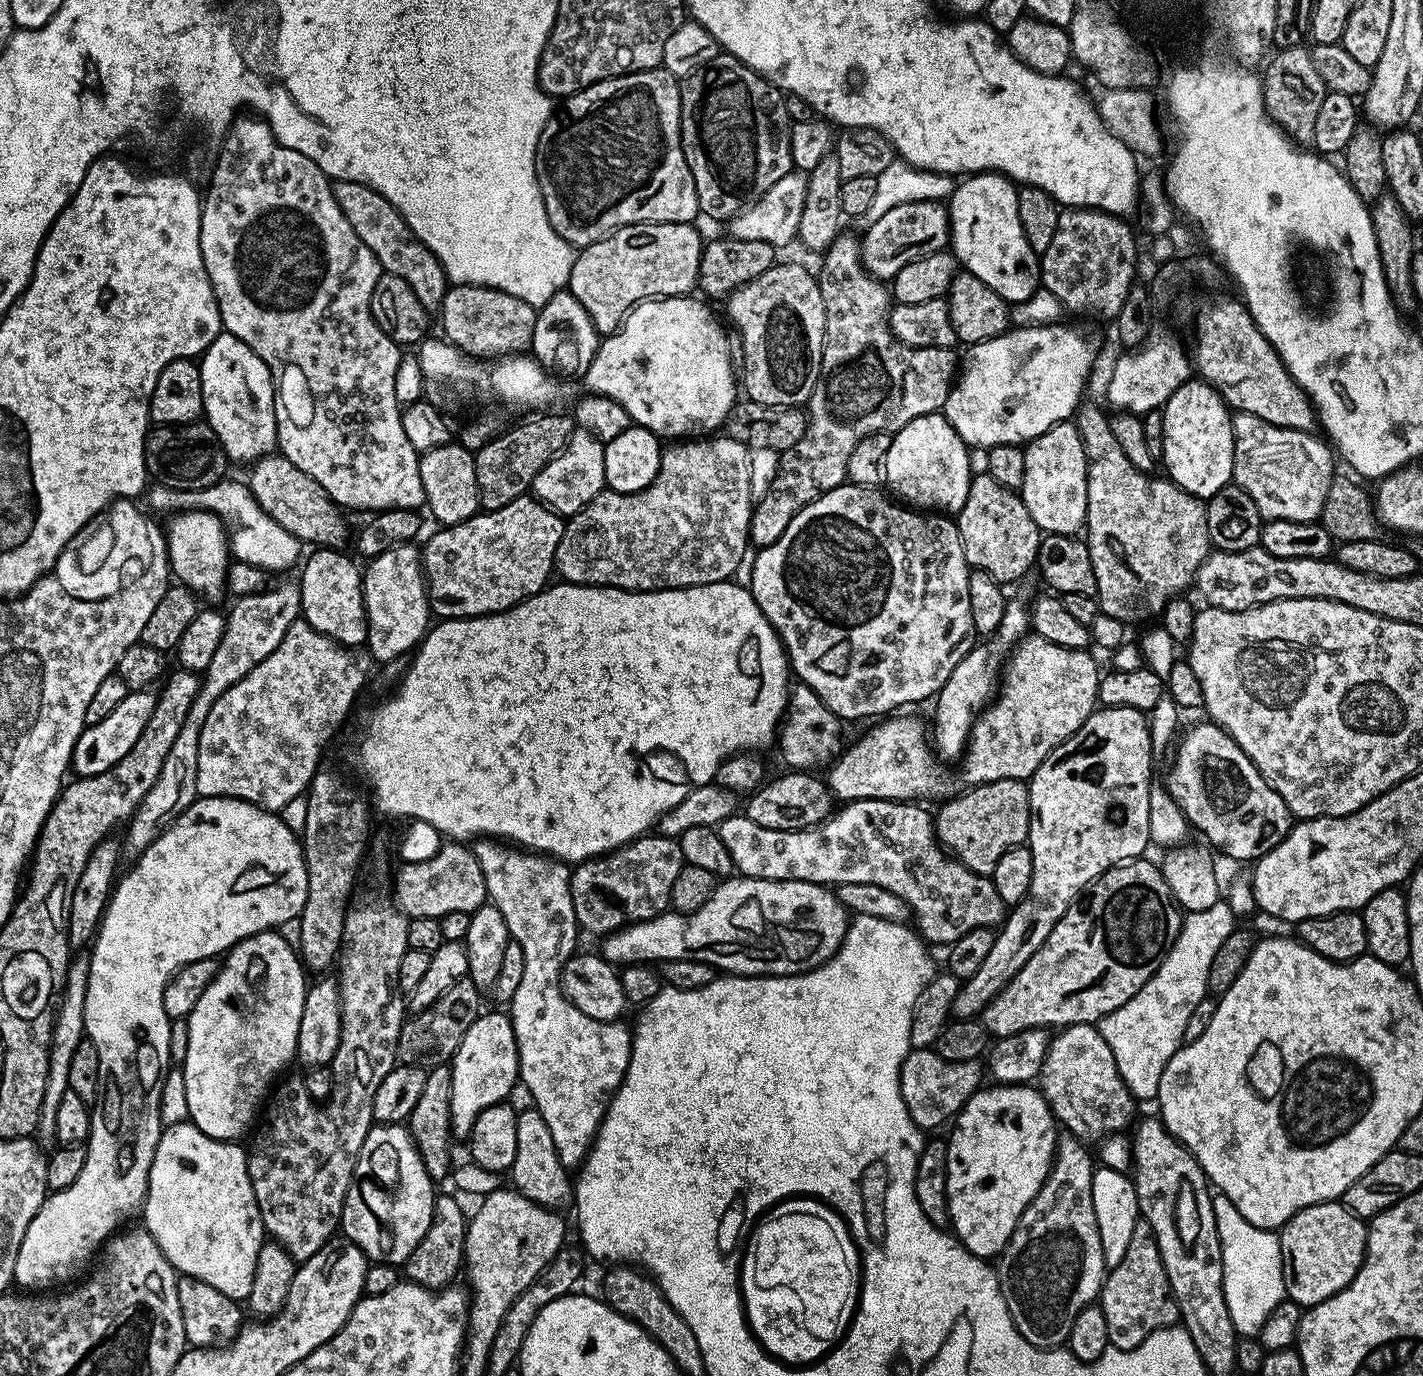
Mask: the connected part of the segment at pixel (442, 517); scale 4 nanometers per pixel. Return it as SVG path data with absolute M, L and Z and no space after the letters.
M458 442L438 446L420 456L420 473L424 487L424 502L427 511L432 511L437 525L461 524L481 511L473 449L464 448Z

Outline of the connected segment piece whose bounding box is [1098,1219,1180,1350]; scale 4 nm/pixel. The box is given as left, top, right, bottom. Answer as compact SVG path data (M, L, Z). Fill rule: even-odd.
M1141 1219L1134 1226L1134 1235L1131 1236L1130 1246L1126 1249L1126 1258L1122 1258L1122 1262L1118 1262L1118 1266L1114 1266L1105 1275L1098 1303L1102 1314L1106 1314L1108 1343L1118 1350L1134 1350L1150 1334L1154 1334L1163 1328L1171 1328L1180 1324L1180 1307L1176 1299L1172 1297L1172 1287L1160 1257L1158 1242L1150 1230L1150 1222Z

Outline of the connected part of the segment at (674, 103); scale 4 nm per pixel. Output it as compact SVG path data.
M663 66L631 72L625 76L615 76L576 92L563 101L564 109L557 111L542 130L540 141L536 147L536 177L540 193L546 206L546 214L550 218L550 226L566 243L579 250L596 240L601 240L617 228L625 228L628 224L690 224L700 212L700 203L696 197L694 178L690 174L690 166L686 166L686 158L680 141L680 86L681 81L671 76Z

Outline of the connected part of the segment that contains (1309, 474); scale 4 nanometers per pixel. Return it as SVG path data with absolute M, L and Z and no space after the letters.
M1236 412L1231 421L1234 438L1232 480L1254 498L1254 506L1258 506L1261 517L1265 521L1289 520L1299 524L1319 521L1334 479L1333 449L1319 435L1274 426L1254 414Z

